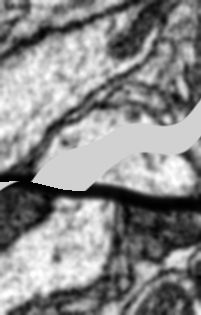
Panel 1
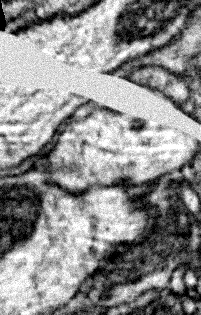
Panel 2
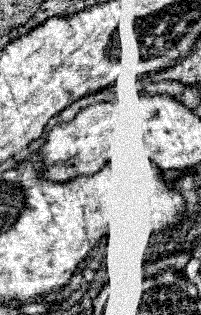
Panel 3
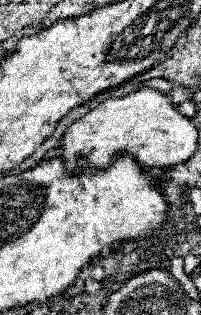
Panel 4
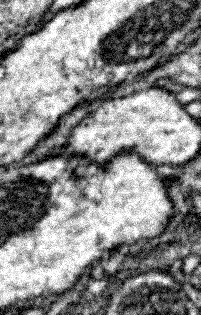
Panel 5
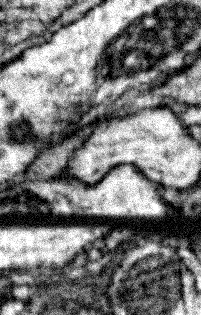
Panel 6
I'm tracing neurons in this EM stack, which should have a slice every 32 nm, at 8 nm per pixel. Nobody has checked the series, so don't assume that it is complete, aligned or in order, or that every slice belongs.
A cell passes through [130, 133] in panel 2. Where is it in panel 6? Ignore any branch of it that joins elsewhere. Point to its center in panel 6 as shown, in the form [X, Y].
[155, 142]

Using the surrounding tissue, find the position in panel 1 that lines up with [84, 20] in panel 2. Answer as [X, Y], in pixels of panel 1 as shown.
[76, 29]

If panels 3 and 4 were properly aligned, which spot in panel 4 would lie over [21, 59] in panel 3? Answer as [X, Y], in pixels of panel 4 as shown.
[32, 60]

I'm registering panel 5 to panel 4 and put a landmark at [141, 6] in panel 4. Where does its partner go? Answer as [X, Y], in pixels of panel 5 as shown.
[140, 3]

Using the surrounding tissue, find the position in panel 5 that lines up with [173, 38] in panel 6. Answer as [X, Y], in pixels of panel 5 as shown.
[172, 22]

